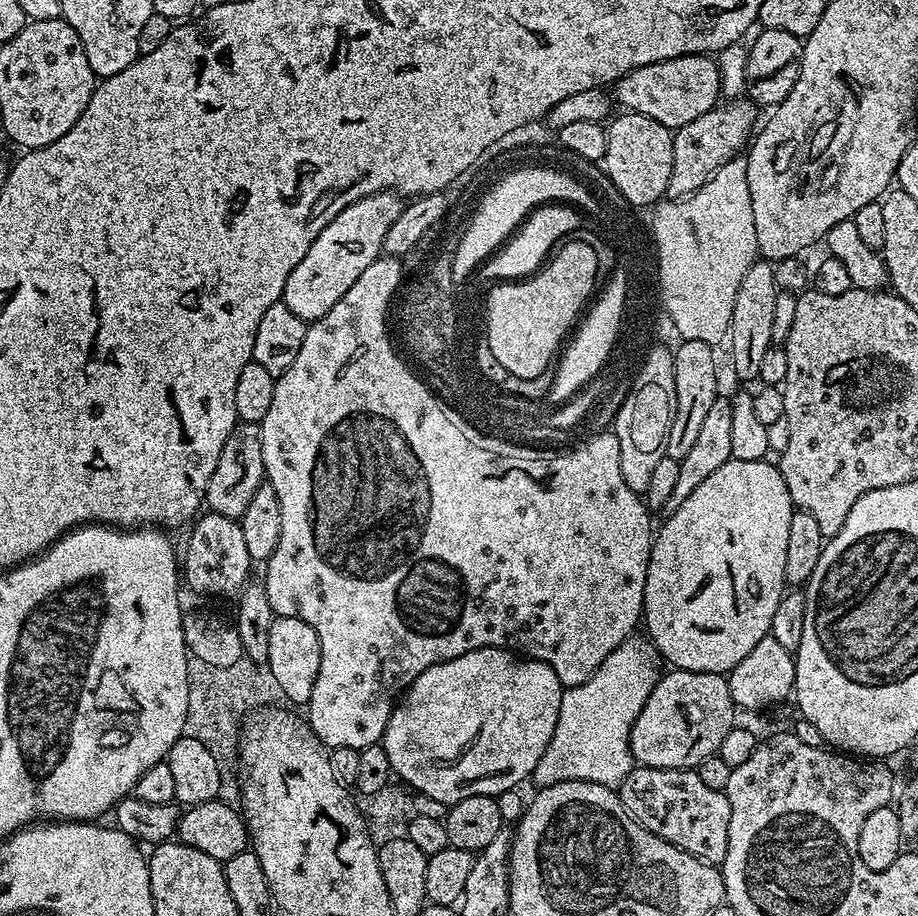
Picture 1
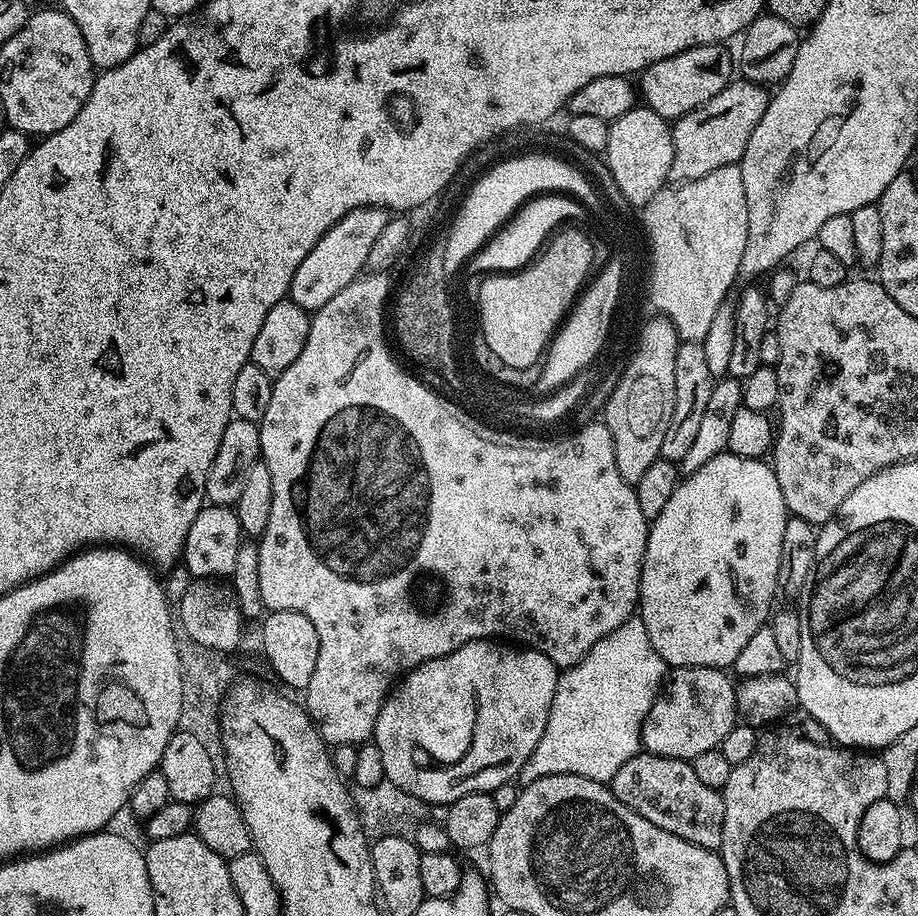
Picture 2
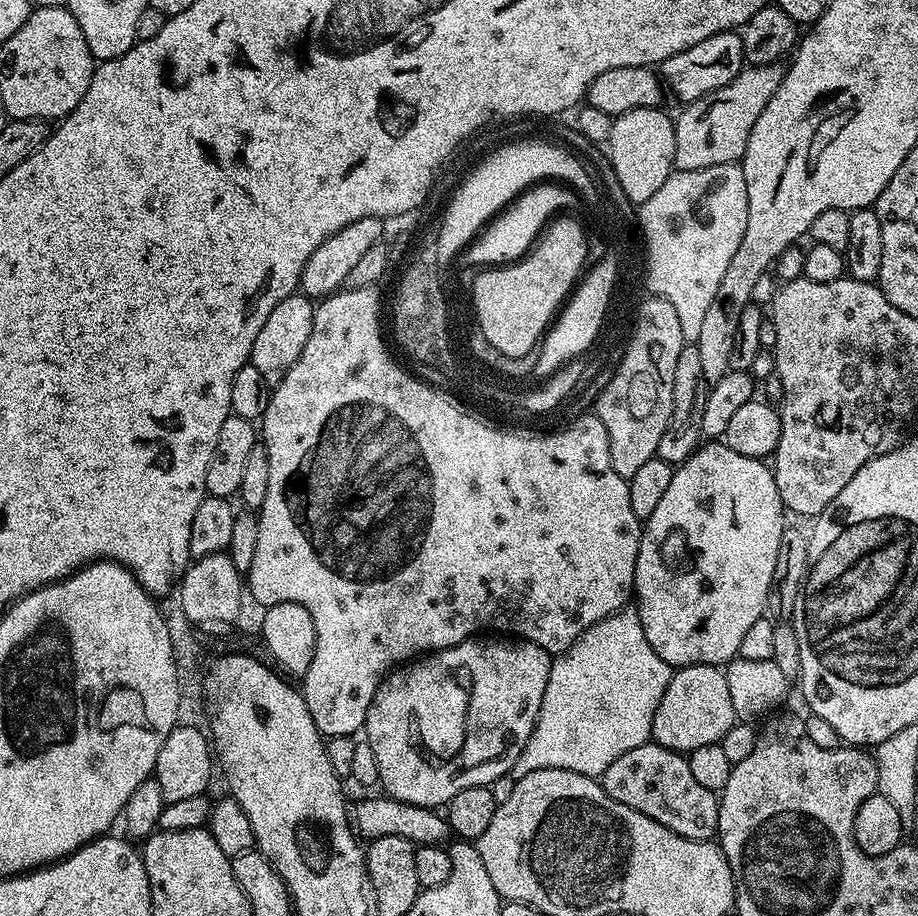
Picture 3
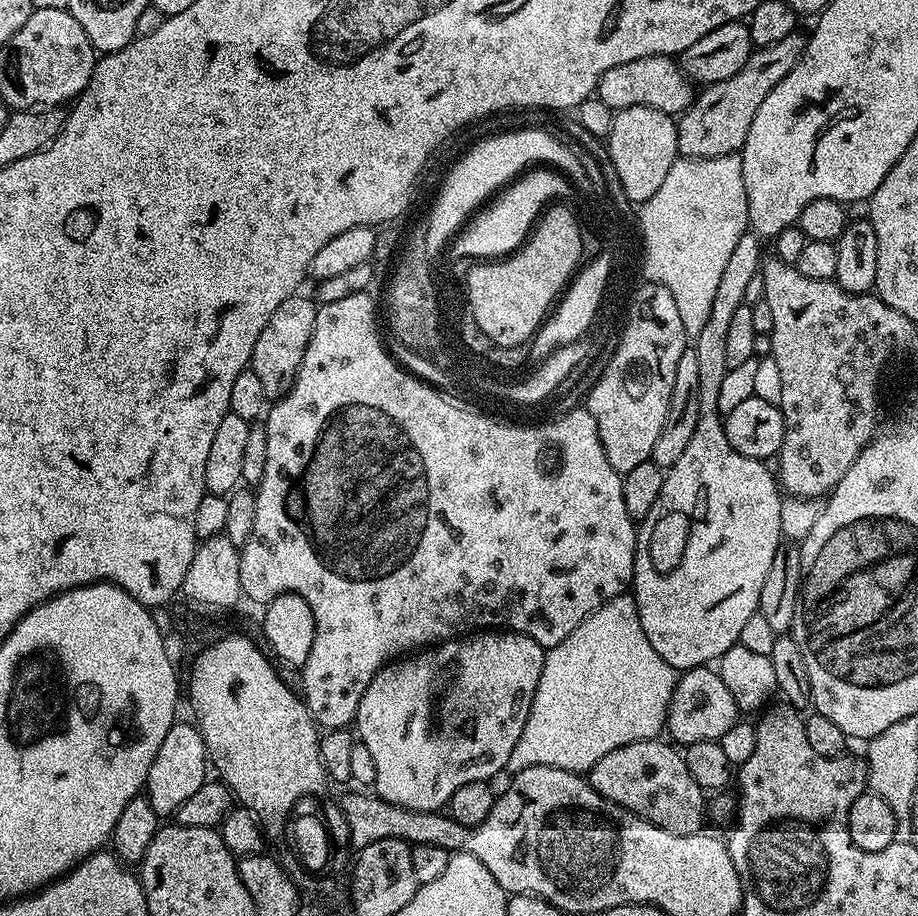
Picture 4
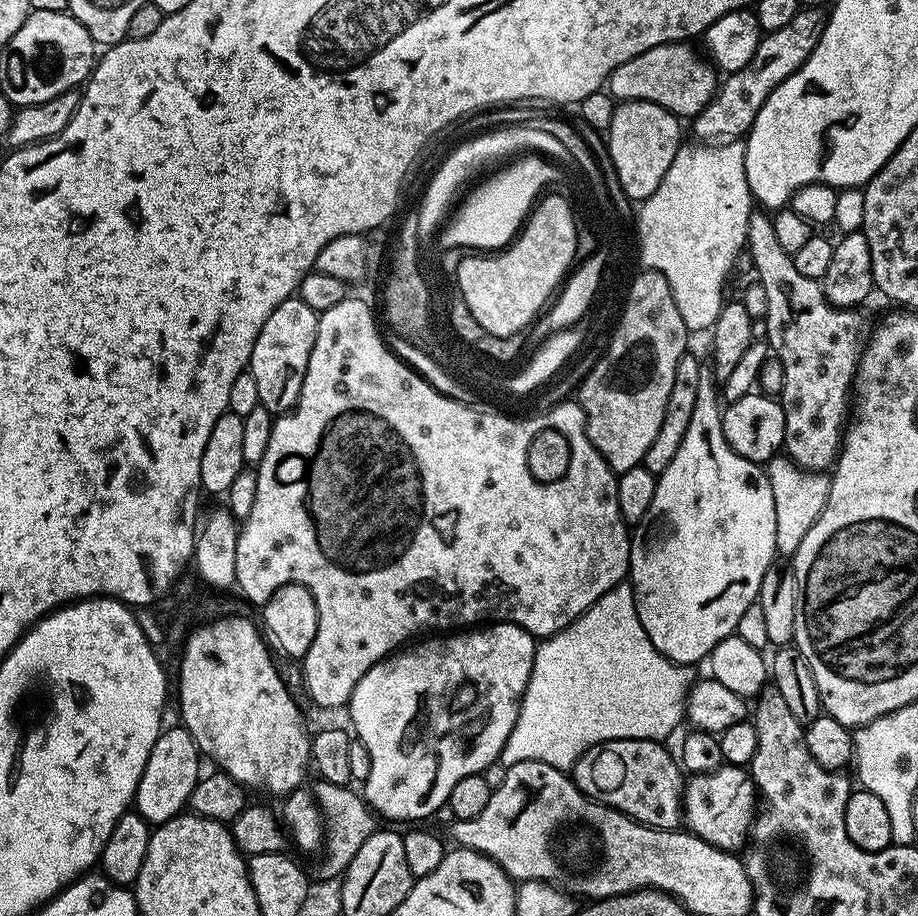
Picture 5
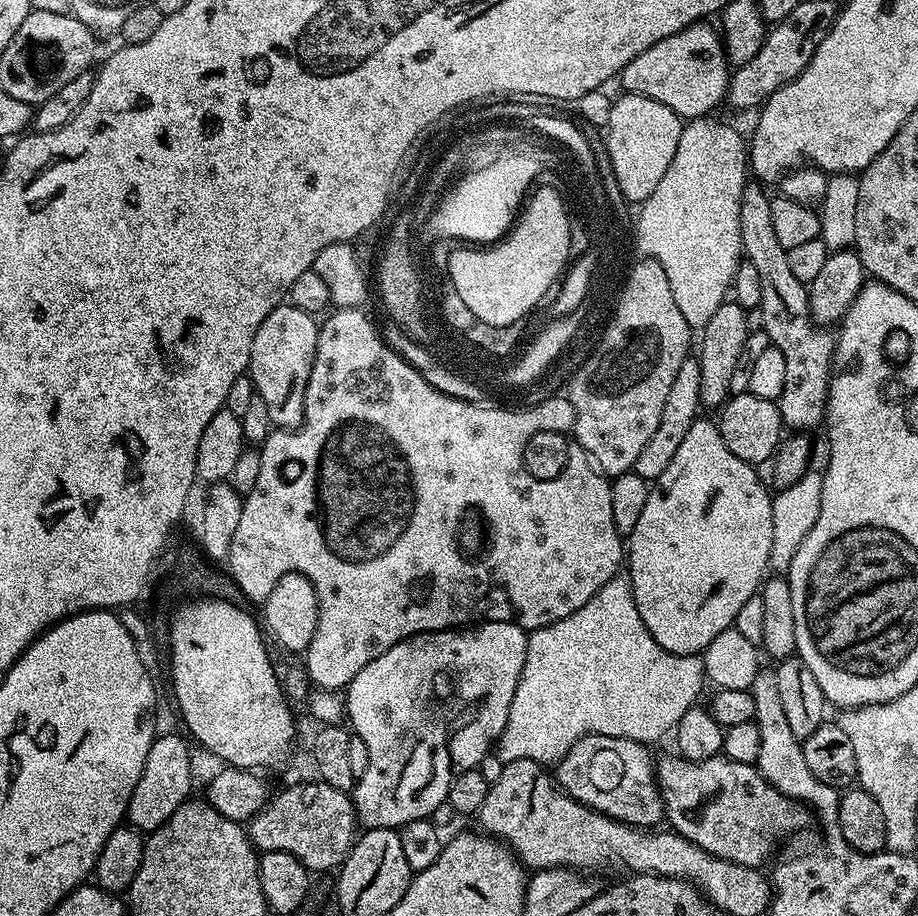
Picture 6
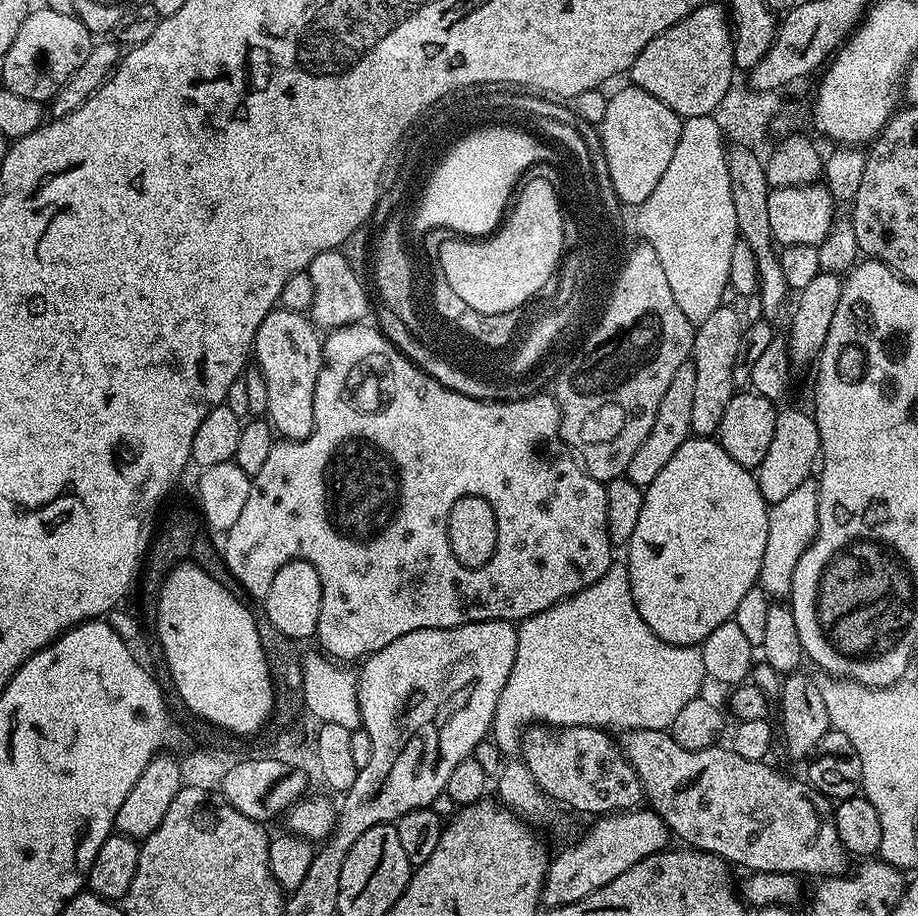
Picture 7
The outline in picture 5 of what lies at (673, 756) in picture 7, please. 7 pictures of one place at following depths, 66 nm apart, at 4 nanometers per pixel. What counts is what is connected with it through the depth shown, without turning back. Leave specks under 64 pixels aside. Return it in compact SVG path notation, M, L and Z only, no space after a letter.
M724 764L714 772L692 776L684 785L682 820L687 831L710 842L710 846L721 848L723 852L739 853L749 843L752 821L756 819L757 811L756 783L743 767Z

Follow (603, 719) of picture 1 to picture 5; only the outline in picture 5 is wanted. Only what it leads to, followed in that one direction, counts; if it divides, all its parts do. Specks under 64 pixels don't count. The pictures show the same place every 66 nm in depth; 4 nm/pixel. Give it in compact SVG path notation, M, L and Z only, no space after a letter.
M631 583L614 586L573 624L537 643L530 682L520 700L518 722L510 730L498 762L507 768L518 762L546 762L546 766L570 770L583 752L602 742L667 741L667 736L685 723L688 692L694 683L692 672L691 667L667 660L650 642L638 618Z

